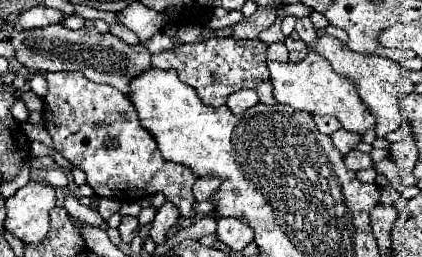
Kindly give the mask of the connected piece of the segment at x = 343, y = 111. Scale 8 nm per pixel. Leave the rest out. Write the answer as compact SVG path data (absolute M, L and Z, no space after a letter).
M309 53L303 61L299 63L279 63L279 61L267 61L267 69L271 73L271 85L275 99L279 103L287 103L293 109L307 111L313 115L333 115L341 121L341 127L353 133L365 133L369 127L375 125L371 113L367 113L367 107L363 101L359 101L359 93L355 93L355 85L351 81L343 81L333 69L331 63L319 55L319 53Z

